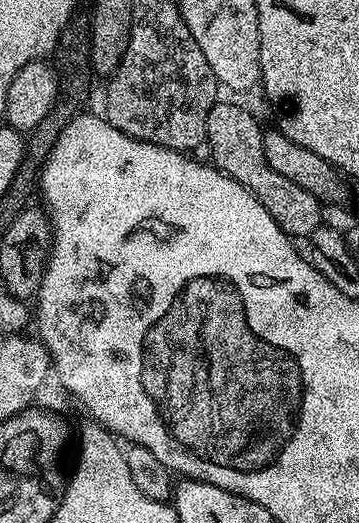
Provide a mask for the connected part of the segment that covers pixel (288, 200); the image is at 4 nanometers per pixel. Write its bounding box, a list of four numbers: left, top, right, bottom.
[206,100,322,239]

